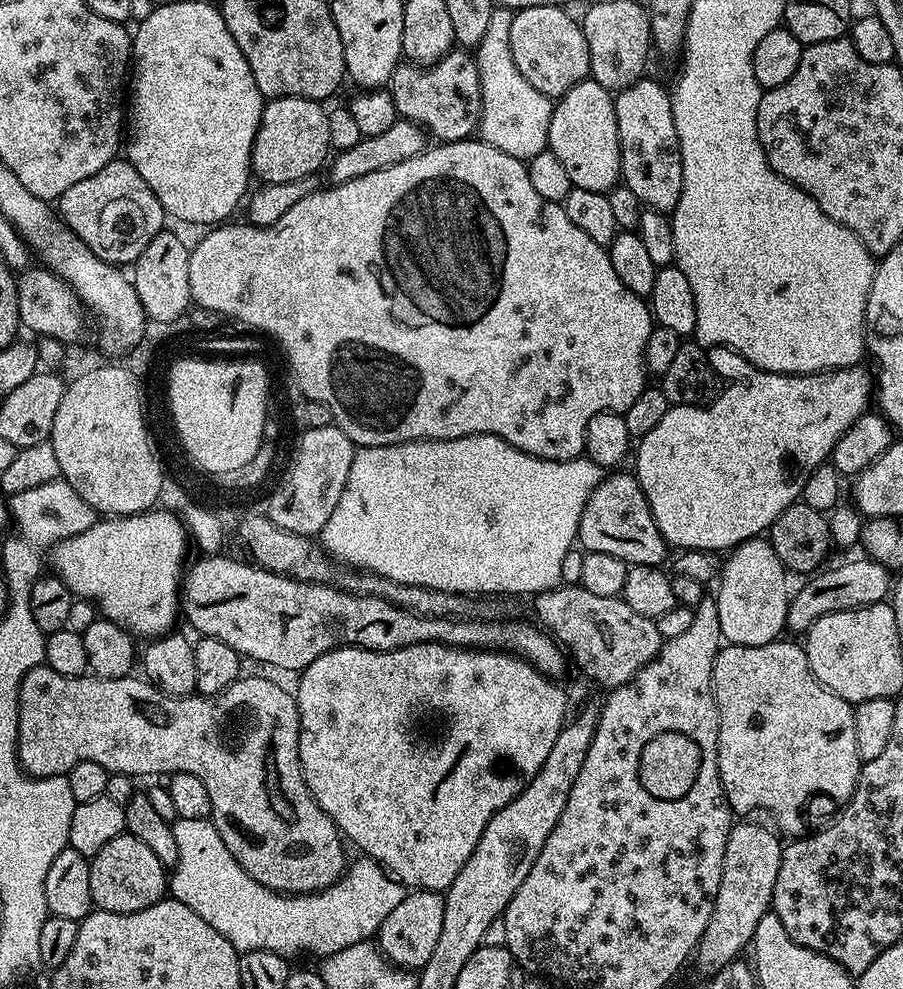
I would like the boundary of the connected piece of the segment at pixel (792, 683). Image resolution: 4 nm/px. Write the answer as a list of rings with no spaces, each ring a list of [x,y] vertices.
[[[787,638],[773,640],[766,646],[738,646],[728,644],[721,647],[716,655],[714,670],[712,671],[712,693],[718,706],[720,715],[720,729],[718,730],[718,770],[720,781],[724,787],[724,797],[728,799],[728,806],[733,813],[752,812],[755,808],[765,808],[776,819],[775,827],[785,837],[799,838],[813,830],[819,830],[829,823],[848,803],[854,794],[856,784],[860,781],[862,761],[858,754],[858,742],[854,742],[854,707],[838,694],[834,694],[810,670],[808,654],[799,643],[791,644]]]

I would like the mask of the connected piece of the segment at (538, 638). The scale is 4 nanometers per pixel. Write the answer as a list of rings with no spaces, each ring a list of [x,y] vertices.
[[[227,554],[201,555],[196,565],[189,567],[182,577],[182,612],[197,628],[200,636],[218,638],[226,646],[234,646],[241,657],[257,660],[260,664],[269,664],[272,668],[281,668],[284,672],[299,674],[314,658],[326,654],[335,648],[351,646],[369,648],[375,652],[392,652],[395,648],[405,648],[411,644],[453,644],[455,648],[482,648],[485,650],[507,650],[517,656],[523,656],[546,676],[559,677],[559,672],[566,664],[566,652],[545,629],[535,623],[523,624],[512,620],[509,624],[499,624],[492,620],[472,620],[473,618],[445,618],[419,616],[397,604],[386,602],[377,596],[355,596],[341,592],[331,583],[313,584],[300,581],[290,576],[270,572],[255,563],[243,564],[240,560],[231,560]]]

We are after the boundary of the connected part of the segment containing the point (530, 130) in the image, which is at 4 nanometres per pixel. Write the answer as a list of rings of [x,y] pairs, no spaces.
[[[497,7],[490,14],[490,23],[486,26],[486,35],[482,42],[474,49],[476,64],[480,68],[480,95],[482,97],[482,111],[478,125],[479,139],[484,143],[502,150],[502,154],[510,154],[522,161],[533,160],[539,152],[548,147],[548,131],[550,130],[550,118],[554,107],[553,101],[546,94],[538,94],[522,73],[518,66],[514,66],[514,54],[510,54],[510,22],[513,13],[509,9]]]

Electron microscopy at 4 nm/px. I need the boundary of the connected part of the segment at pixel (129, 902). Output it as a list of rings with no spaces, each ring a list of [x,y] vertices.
[[[122,835],[106,842],[90,860],[90,894],[93,905],[101,912],[126,914],[146,910],[165,899],[170,888],[166,866],[158,862],[158,854],[137,836]]]

